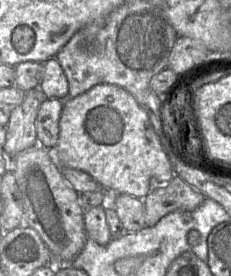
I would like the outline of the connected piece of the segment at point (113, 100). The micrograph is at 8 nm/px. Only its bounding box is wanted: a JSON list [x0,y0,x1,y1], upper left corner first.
[53,84,174,200]

